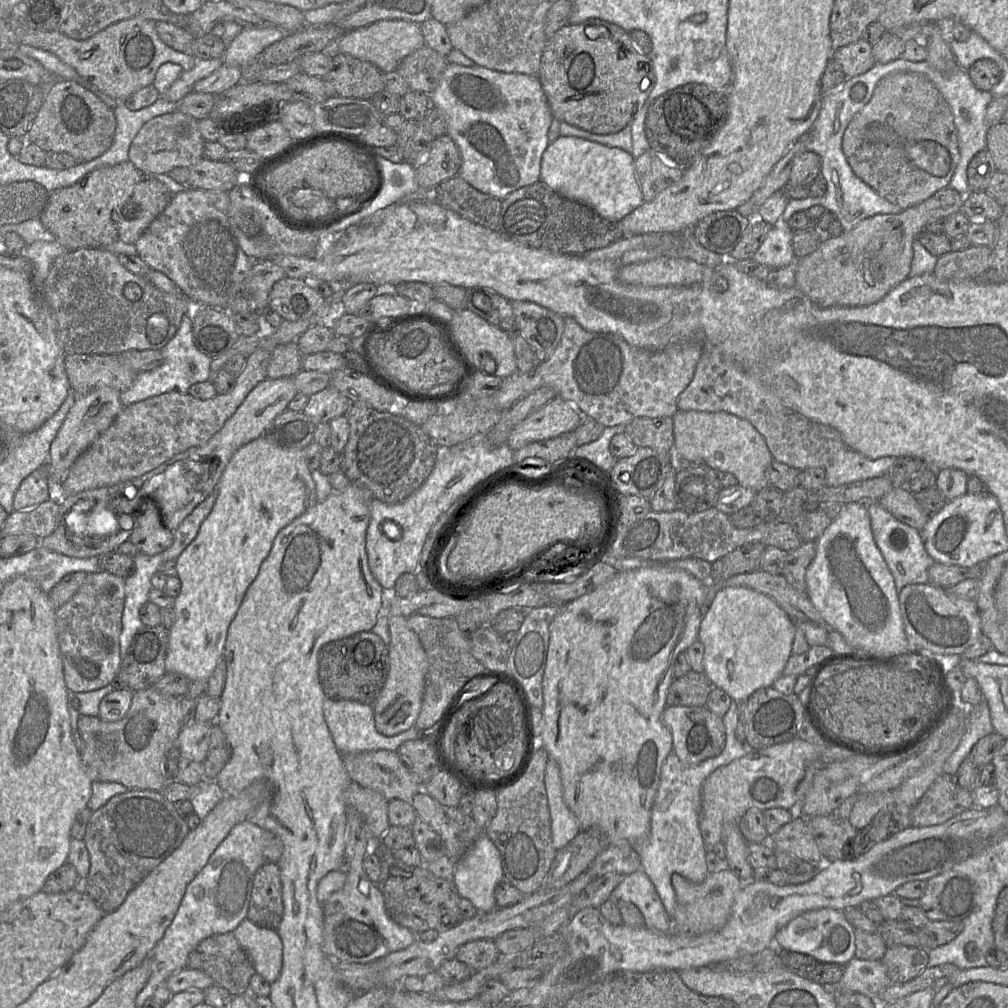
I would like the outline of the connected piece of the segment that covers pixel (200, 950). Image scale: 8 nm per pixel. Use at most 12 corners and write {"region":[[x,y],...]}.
{"region":[[233,932],[202,940],[187,967],[233,996],[256,973]]}

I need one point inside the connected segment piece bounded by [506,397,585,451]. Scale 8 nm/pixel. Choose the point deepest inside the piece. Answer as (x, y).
(558, 416)

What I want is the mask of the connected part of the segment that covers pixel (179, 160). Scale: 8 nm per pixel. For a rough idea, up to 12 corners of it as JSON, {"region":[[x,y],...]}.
{"region":[[175,111],[146,122],[128,159],[168,174],[203,157],[198,120]]}

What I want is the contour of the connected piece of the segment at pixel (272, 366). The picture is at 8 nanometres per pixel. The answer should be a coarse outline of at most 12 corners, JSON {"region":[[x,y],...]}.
{"region":[[296,341],[277,346],[267,378],[294,377],[303,357]]}

